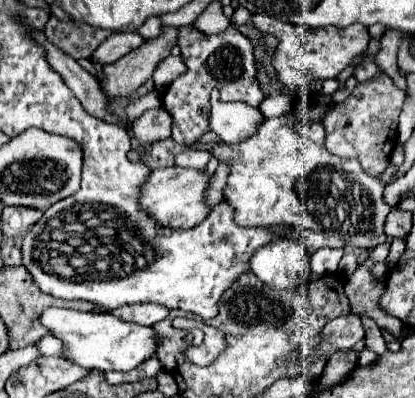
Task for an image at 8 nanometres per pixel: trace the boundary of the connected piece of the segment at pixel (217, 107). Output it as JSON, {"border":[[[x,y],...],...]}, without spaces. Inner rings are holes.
{"border":[[[213,100],[211,110],[211,130],[227,144],[237,144],[247,140],[257,132],[265,116],[259,108],[241,102],[219,102]]]}

